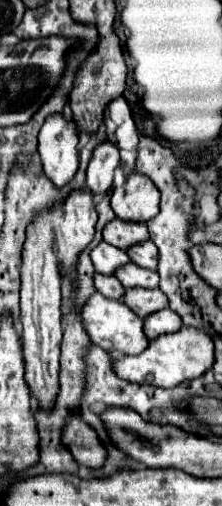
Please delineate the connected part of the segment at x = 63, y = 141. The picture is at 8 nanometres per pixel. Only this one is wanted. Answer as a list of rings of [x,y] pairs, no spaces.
[[[51,115],[39,131],[39,155],[43,173],[61,189],[79,169],[79,131],[63,115]]]

